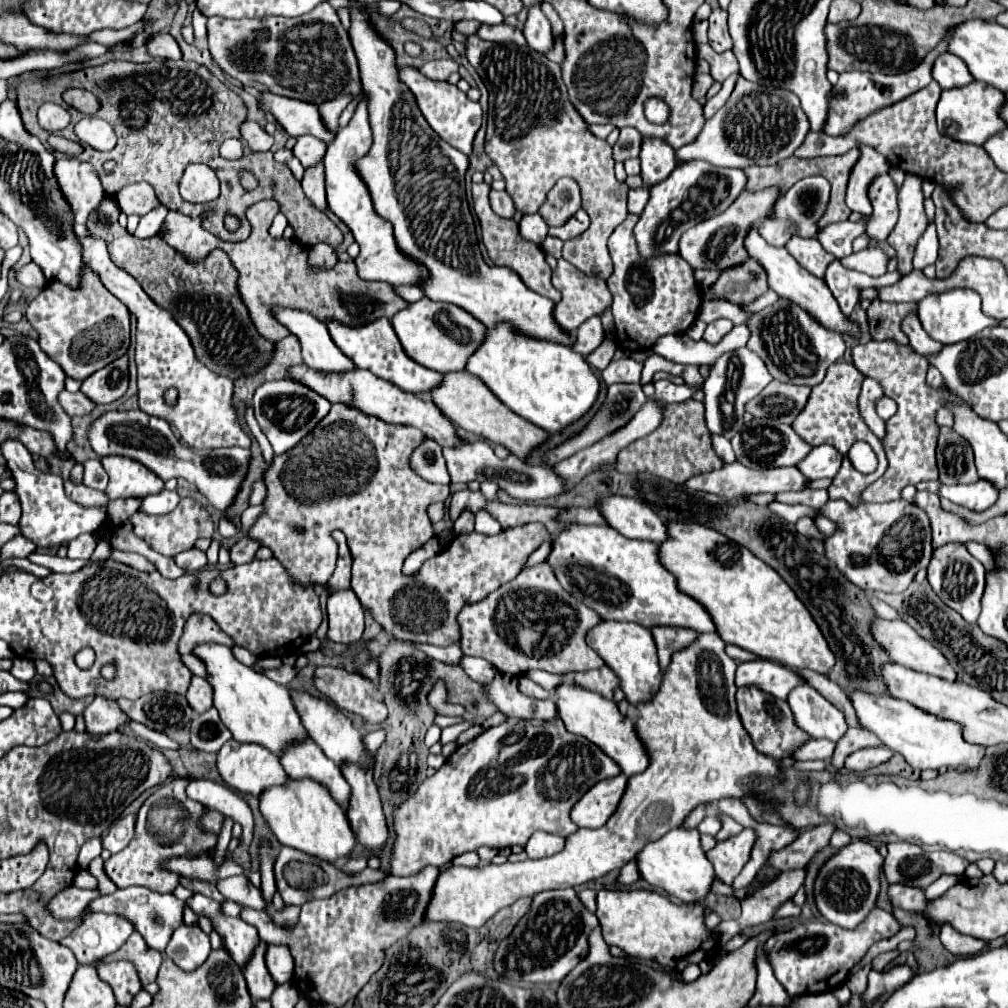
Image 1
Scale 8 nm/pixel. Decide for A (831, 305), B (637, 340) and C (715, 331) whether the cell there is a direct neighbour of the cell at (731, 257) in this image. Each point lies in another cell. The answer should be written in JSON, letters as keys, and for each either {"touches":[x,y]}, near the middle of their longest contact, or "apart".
{"A":{"touches":[745,236]},"B":{"touches":[686,261]},"C":"apart"}

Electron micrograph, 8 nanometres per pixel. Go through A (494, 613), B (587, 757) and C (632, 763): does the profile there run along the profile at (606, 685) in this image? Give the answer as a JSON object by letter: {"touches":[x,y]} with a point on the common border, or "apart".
{"A":{"touches":[590,669]},"B":"apart","C":{"touches":[593,691]}}

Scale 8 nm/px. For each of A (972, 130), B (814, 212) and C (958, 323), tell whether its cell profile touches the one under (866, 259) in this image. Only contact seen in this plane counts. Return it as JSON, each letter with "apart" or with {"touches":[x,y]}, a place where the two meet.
{"A":"apart","B":"apart","C":"apart"}

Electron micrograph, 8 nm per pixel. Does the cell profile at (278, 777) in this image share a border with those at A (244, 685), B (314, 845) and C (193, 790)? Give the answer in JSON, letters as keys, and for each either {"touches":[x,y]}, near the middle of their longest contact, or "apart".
{"A":{"touches":[255,744]},"B":{"touches":[274,786]},"C":{"touches":[233,788]}}

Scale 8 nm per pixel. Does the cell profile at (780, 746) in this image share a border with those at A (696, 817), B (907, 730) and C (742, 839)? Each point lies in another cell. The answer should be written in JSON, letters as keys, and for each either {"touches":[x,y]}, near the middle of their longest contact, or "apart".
{"A":"apart","B":"apart","C":"apart"}

